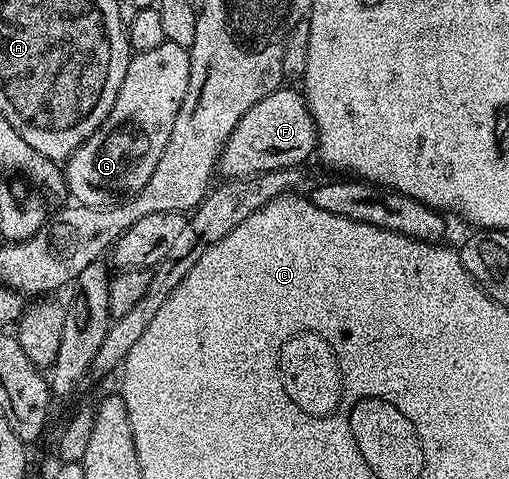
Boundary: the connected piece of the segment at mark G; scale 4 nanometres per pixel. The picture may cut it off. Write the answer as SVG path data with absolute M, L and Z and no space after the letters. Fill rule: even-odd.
M165 41L159 44L159 48L151 48L151 52L134 53L130 57L127 76L123 76L123 84L119 84L111 112L107 112L100 128L90 138L83 140L83 144L79 144L79 148L75 148L75 152L64 163L65 189L74 203L113 206L130 194L139 192L139 188L151 180L151 172L155 172L155 164L159 164L159 156L163 156L163 148L167 148L167 136L171 136L171 124L175 124L179 104L183 104L183 96L187 96L187 80L190 76L188 49L179 44Z

